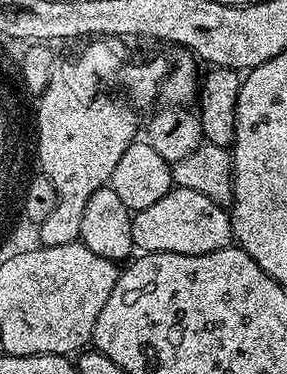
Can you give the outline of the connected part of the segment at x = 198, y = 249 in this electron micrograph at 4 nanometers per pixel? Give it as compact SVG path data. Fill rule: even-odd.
M174 186L163 198L155 201L155 205L147 205L147 209L133 215L131 237L134 248L141 253L166 251L184 255L202 255L228 247L234 242L233 221L230 212L222 204L211 201L209 197L203 197L203 193L195 193L195 189Z

